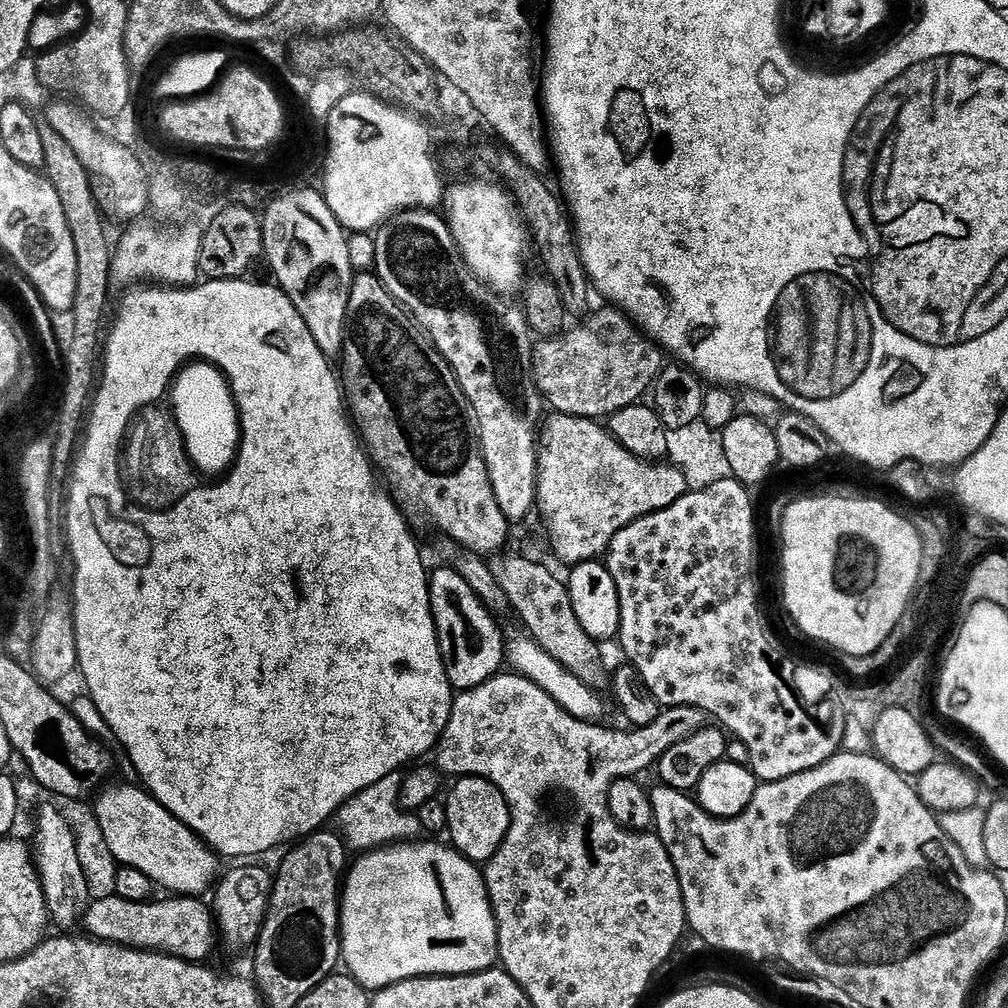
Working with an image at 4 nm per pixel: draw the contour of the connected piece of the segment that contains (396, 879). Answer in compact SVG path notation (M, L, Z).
M401 842L395 846L377 848L365 852L360 860L347 869L346 879L342 884L340 901L340 938L338 948L344 951L344 964L347 975L351 976L365 990L389 988L403 980L418 980L425 976L473 976L476 972L487 972L497 963L500 947L496 930L496 916L492 913L492 903L488 897L488 887L484 885L483 871L465 856L461 856L455 848L440 844L420 844L421 842Z

